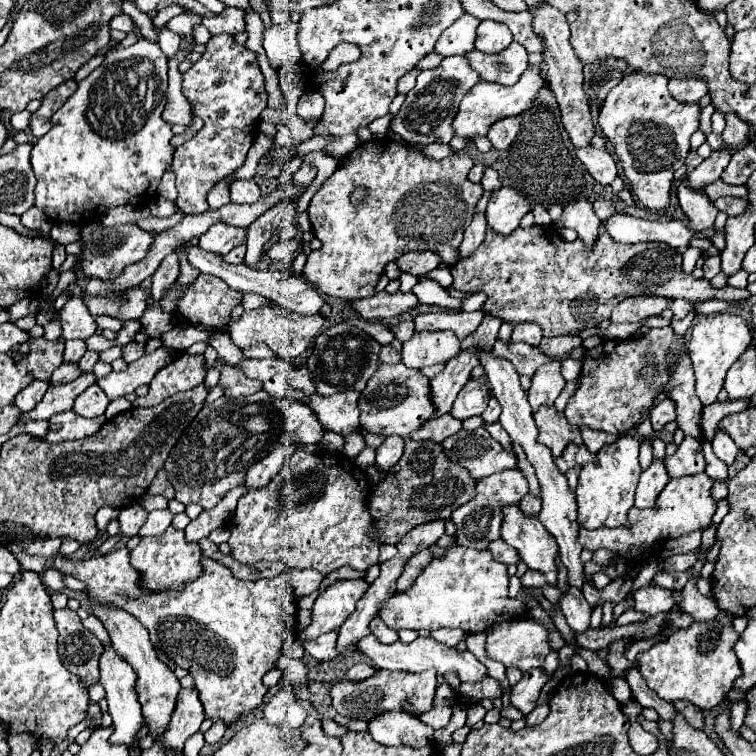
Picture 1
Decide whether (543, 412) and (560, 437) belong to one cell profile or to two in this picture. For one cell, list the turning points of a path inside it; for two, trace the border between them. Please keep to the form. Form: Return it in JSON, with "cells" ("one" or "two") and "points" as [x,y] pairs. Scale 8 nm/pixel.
{"cells":"one","points":[[553,425]]}

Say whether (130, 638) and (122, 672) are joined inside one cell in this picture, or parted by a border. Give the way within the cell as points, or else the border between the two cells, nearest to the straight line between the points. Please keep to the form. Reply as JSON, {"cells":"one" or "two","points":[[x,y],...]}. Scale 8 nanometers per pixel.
{"cells":"two","points":[[111,644],[118,652],[118,655],[121,655],[137,673],[137,694],[142,706],[145,724]]}

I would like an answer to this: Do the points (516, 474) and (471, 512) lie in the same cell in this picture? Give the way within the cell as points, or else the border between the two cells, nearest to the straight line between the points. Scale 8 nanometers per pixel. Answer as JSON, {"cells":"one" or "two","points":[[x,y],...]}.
{"cells":"one","points":[[483,512]]}

